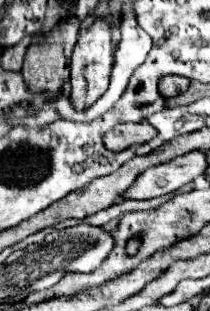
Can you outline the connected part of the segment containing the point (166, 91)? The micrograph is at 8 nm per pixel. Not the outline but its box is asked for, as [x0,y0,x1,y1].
[159,77,189,99]

